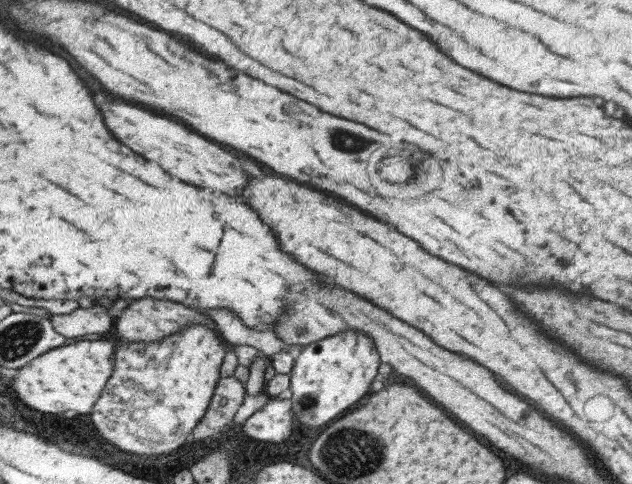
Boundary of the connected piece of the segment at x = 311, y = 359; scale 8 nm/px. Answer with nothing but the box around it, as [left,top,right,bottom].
[288,329,380,428]

